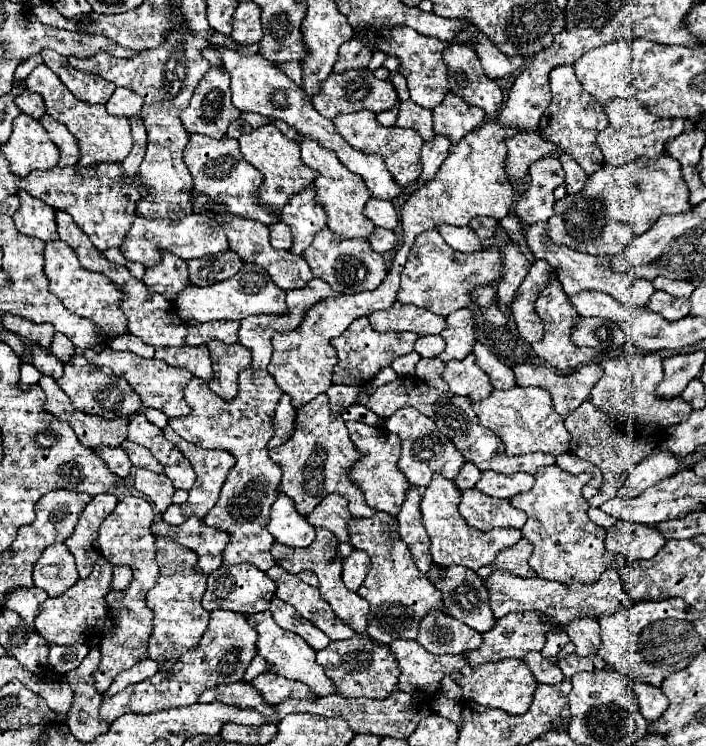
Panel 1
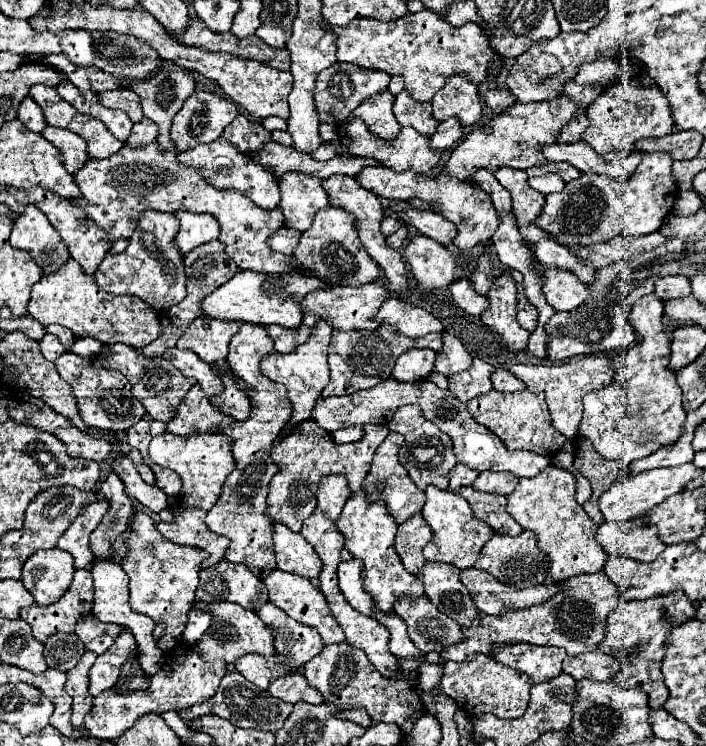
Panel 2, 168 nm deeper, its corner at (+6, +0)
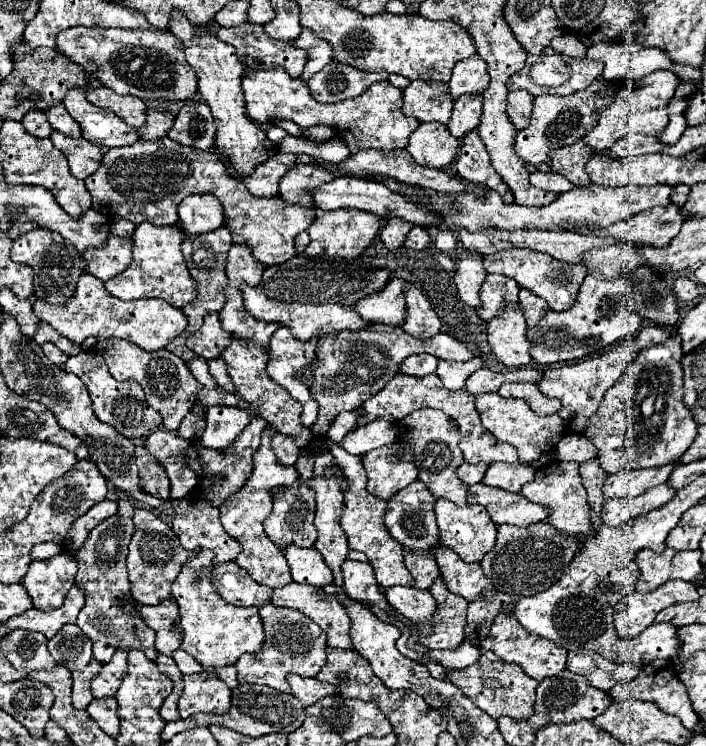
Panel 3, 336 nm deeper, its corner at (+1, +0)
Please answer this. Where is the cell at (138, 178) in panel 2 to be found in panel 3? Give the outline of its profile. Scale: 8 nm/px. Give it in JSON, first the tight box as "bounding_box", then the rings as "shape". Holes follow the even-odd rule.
{"bounding_box":[86,138,314,266],"shape":[[[160,138],[154,142],[138,140],[132,146],[110,148],[102,158],[100,168],[86,178],[86,188],[92,196],[92,208],[102,212],[106,218],[122,216],[134,224],[152,222],[156,226],[174,224],[176,206],[186,196],[214,194],[230,218],[228,230],[232,232],[232,242],[252,248],[254,258],[264,266],[276,266],[294,258],[296,234],[300,230],[308,230],[314,222],[312,206],[286,204],[280,196],[252,196],[240,180],[230,176],[216,152],[194,150],[170,138]]]}

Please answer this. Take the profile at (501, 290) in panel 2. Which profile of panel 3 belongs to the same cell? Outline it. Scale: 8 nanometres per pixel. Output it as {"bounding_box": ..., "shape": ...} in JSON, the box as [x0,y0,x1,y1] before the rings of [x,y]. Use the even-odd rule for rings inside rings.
{"bounding_box":[488,304,532,368],"shape":[[[512,304],[498,318],[488,322],[488,344],[496,360],[506,368],[522,368],[532,362],[526,328],[518,304]]]}

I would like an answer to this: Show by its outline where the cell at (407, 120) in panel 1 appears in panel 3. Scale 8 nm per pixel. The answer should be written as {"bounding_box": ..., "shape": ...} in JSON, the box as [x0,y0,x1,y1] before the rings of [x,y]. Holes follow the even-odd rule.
{"bounding_box":[402,80,452,124],"shape":[[[414,80],[404,90],[402,112],[418,122],[448,124],[452,112],[452,96],[448,84],[430,84],[430,80]]]}

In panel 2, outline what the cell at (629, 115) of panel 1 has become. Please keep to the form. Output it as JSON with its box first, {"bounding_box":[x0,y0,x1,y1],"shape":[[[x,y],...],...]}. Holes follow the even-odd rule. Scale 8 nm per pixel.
{"bounding_box":[583,84,673,154],"shape":[[[621,84],[611,90],[605,90],[591,106],[589,106],[589,128],[583,132],[583,140],[591,144],[597,154],[605,152],[633,152],[633,144],[641,138],[649,136],[667,136],[673,132],[673,116],[669,102],[665,100],[659,86],[637,86],[637,84]]]}

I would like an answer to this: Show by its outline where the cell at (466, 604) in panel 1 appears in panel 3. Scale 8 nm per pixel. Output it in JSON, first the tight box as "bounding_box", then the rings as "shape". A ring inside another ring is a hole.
{"bounding_box":[416,578,468,650],"shape":[[[442,578],[432,584],[430,594],[436,600],[436,614],[428,622],[416,624],[418,642],[430,650],[454,650],[464,642],[468,602],[452,594]]]}

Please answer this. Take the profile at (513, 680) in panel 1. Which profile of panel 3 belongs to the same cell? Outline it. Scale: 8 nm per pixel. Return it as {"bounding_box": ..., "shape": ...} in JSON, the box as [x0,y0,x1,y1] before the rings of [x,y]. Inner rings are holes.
{"bounding_box":[448,652,538,720],"shape":[[[482,652],[480,660],[464,670],[452,670],[448,676],[480,710],[498,720],[500,716],[510,716],[514,720],[526,720],[534,714],[536,686],[538,682],[530,678],[518,664],[502,662],[492,652]]]}

